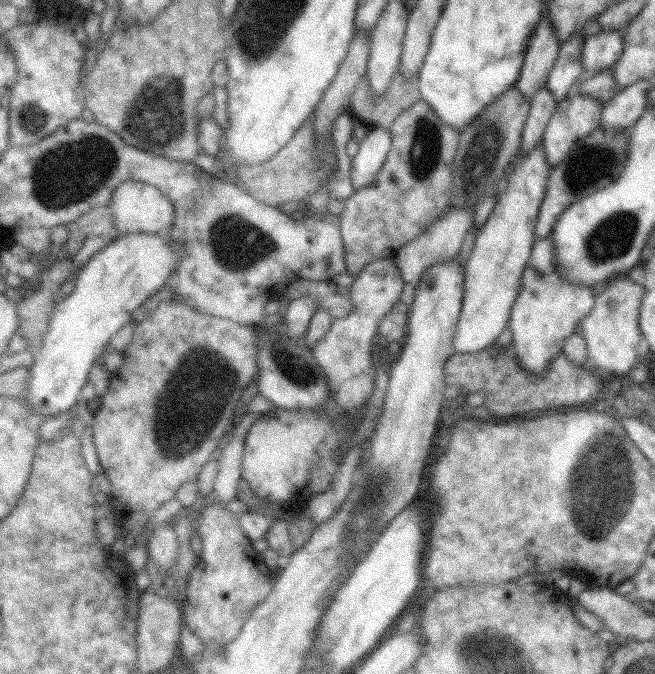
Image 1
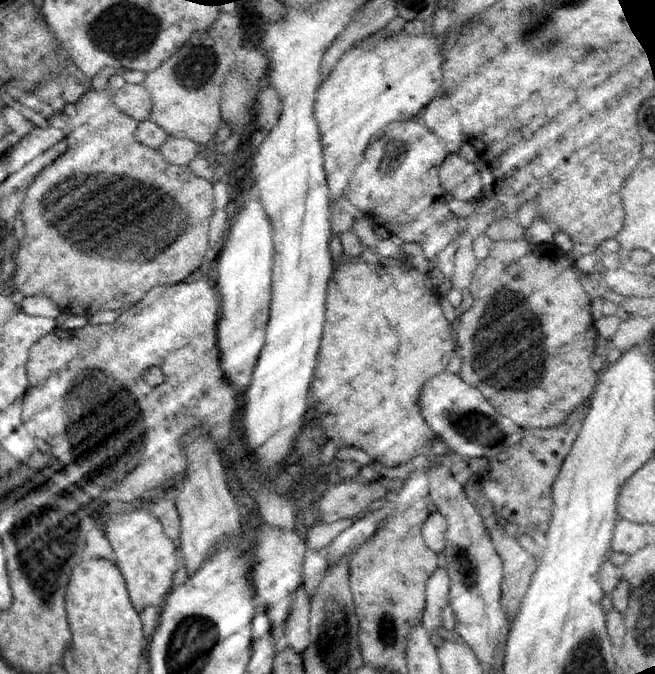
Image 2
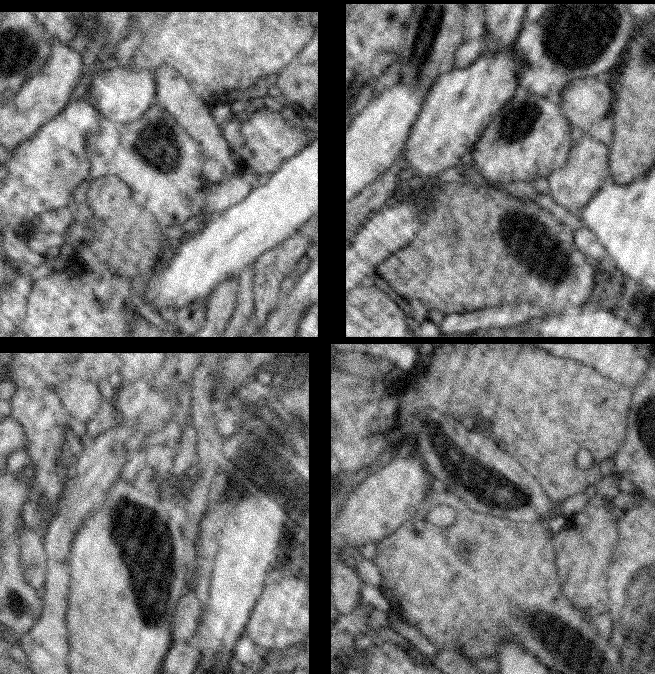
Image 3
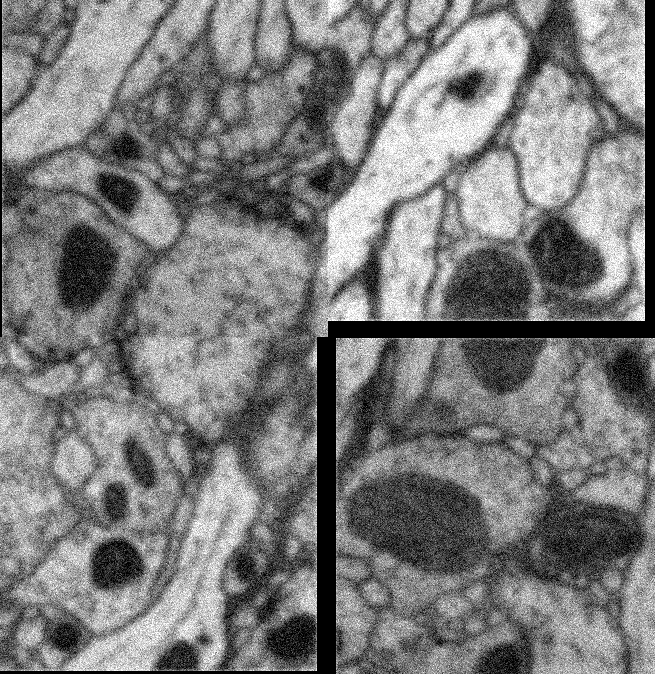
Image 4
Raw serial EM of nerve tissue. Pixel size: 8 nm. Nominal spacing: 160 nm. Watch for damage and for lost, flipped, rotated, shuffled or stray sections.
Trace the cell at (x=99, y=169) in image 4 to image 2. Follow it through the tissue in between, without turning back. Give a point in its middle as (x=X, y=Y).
(x=456, y=414)

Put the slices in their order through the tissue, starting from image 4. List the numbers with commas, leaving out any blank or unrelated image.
4, 2, 1, 3

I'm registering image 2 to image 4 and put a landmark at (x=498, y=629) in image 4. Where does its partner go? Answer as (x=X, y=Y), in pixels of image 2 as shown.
(x=14, y=144)

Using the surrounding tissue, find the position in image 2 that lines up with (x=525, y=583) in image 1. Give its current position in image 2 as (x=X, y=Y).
(x=130, y=303)

